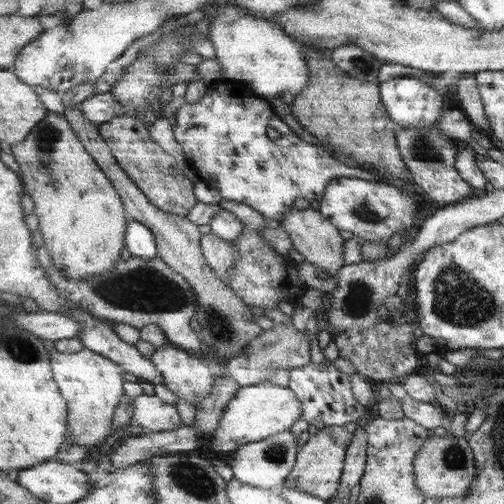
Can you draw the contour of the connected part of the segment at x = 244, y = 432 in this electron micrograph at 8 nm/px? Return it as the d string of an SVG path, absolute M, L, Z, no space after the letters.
M260 384L245 386L237 391L235 399L229 401L225 414L219 423L211 445L207 448L213 456L221 459L228 452L235 453L244 444L259 442L280 432L291 430L292 426L304 416L304 405L291 388L283 388L277 384Z

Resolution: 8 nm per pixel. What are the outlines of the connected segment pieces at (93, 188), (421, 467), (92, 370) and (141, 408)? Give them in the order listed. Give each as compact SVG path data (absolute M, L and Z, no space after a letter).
M49 111L33 134L13 146L21 164L21 178L37 202L39 230L49 248L54 267L77 280L113 270L125 248L128 212L112 180L85 148L65 115Z
M445 434L430 437L415 460L415 480L427 498L463 497L476 479L476 456L468 437Z
M86 347L75 354L51 352L51 365L53 365L53 374L61 395L68 402L68 432L72 442L79 446L91 446L88 455L103 452L109 447L112 436L115 434L114 416L125 396L125 388L123 388L125 370L113 360L96 354Z
M143 393L133 398L131 405L134 406L133 422L146 432L179 430L182 426L175 405L163 402L159 396Z

